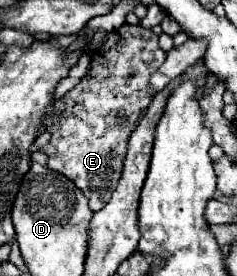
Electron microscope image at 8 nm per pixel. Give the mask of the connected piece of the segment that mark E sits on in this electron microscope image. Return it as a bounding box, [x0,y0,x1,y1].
[41,23,167,211]

